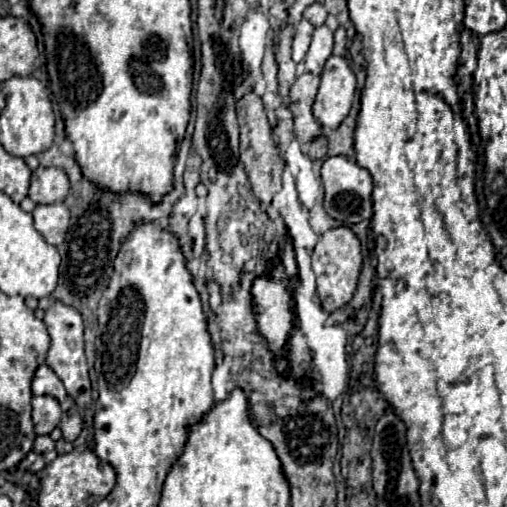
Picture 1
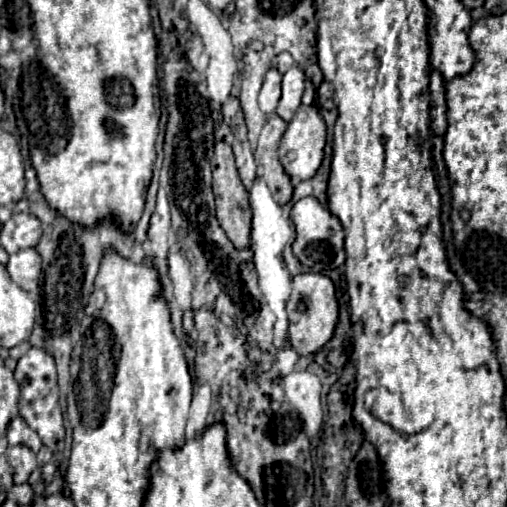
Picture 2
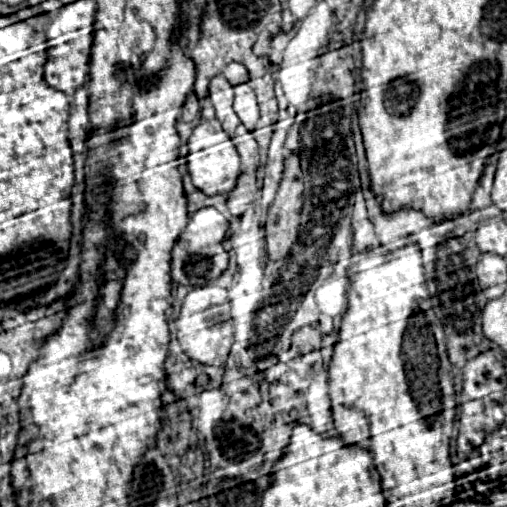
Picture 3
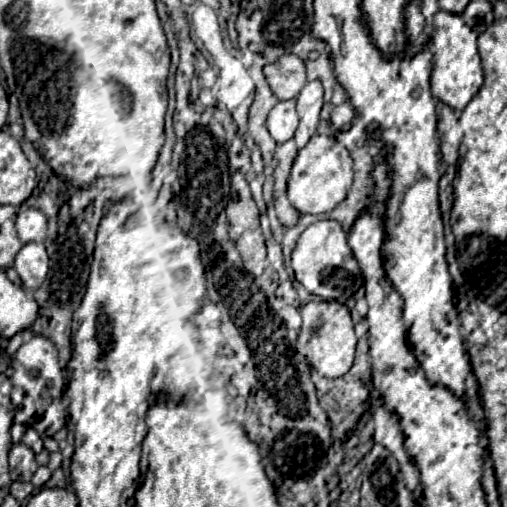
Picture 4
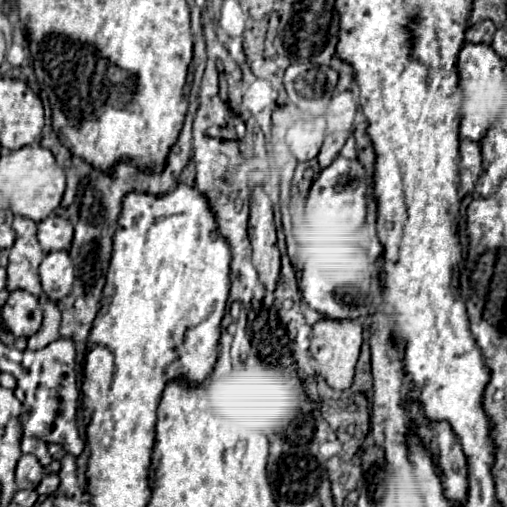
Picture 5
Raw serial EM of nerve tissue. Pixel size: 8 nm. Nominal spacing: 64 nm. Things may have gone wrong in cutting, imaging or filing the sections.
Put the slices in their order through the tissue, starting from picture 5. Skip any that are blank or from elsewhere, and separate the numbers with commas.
5, 4, 3, 2, 1

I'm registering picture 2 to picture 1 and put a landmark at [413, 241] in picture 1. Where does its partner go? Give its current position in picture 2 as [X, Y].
[385, 285]

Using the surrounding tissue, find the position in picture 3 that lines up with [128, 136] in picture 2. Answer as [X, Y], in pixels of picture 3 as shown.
[388, 146]

